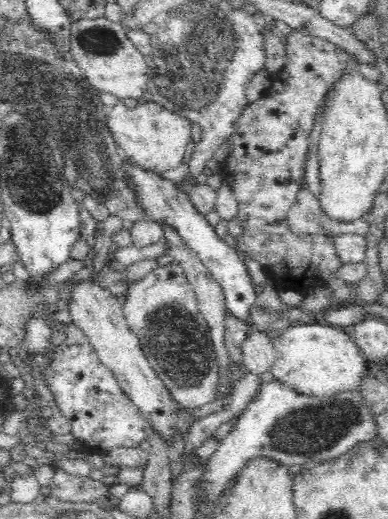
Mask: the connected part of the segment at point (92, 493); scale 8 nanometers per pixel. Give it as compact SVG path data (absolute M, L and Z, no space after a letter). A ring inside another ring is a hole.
M56 470L47 493L68 502L99 503L103 496L109 497L109 487L101 480L67 474Z

